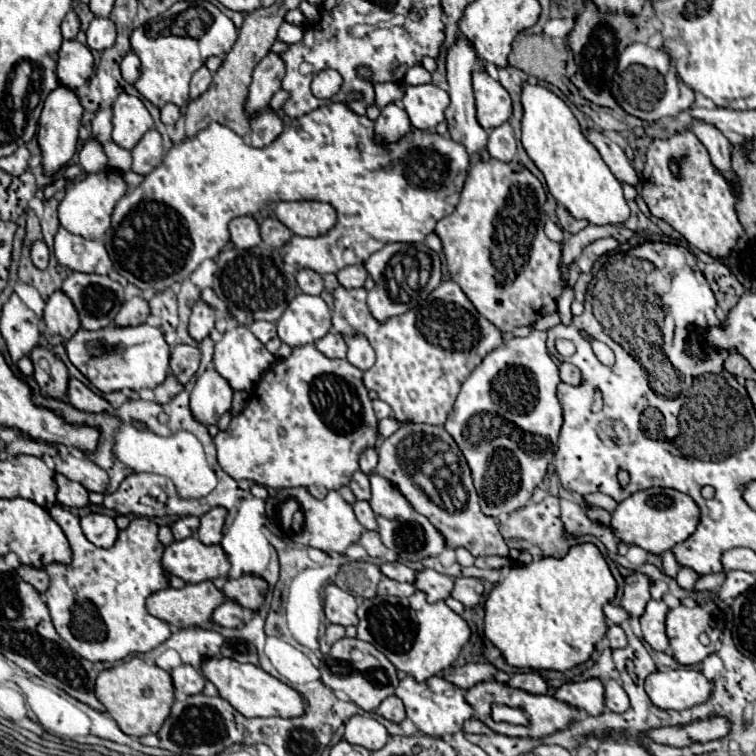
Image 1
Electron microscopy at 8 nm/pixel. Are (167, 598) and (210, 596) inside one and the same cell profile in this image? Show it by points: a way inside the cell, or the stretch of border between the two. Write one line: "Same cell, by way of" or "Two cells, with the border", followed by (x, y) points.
Same cell, by way of (189, 603)

